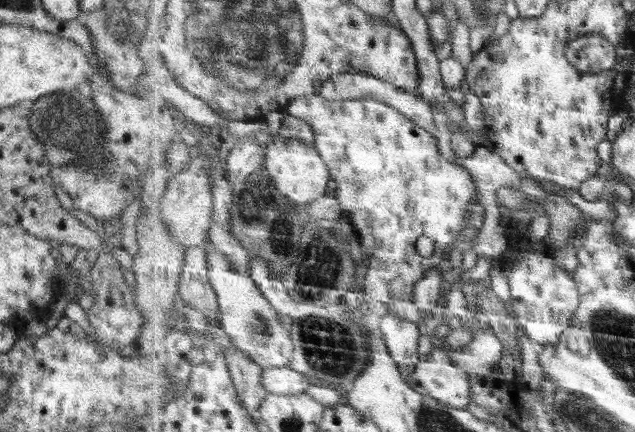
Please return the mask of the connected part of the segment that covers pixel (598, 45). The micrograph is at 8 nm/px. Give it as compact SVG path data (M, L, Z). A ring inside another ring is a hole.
M603 34L584 35L568 44L566 59L578 70L595 75L613 69L618 62L617 48Z

